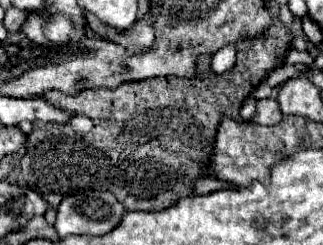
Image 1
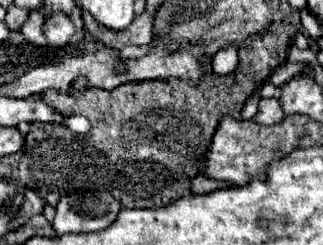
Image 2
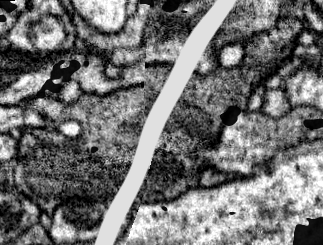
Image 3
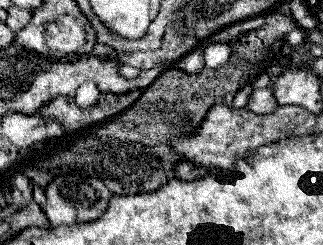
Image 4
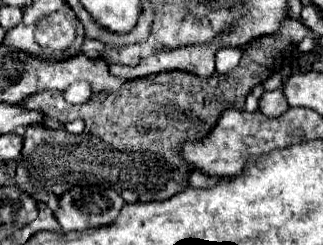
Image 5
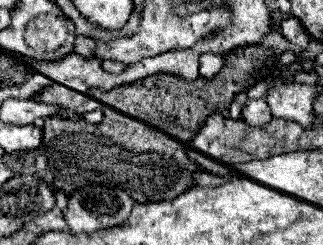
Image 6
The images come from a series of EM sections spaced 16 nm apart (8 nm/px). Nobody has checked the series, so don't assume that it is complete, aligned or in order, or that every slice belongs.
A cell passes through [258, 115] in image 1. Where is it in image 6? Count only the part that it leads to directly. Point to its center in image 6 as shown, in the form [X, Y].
[256, 114]

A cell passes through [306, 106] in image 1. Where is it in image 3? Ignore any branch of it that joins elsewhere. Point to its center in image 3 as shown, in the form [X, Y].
[307, 88]

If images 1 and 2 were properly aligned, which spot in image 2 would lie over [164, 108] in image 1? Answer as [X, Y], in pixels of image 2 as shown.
[164, 109]

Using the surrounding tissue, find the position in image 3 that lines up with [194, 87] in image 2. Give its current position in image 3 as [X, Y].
[201, 79]

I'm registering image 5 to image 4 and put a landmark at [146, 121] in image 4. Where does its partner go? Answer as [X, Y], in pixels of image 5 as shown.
[158, 127]

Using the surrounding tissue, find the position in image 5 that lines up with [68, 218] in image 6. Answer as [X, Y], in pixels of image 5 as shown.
[59, 218]

